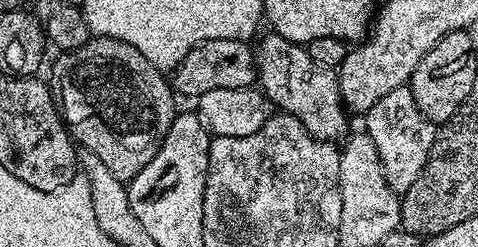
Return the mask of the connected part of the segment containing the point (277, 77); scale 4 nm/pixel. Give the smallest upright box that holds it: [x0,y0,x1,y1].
[254,31,349,142]

